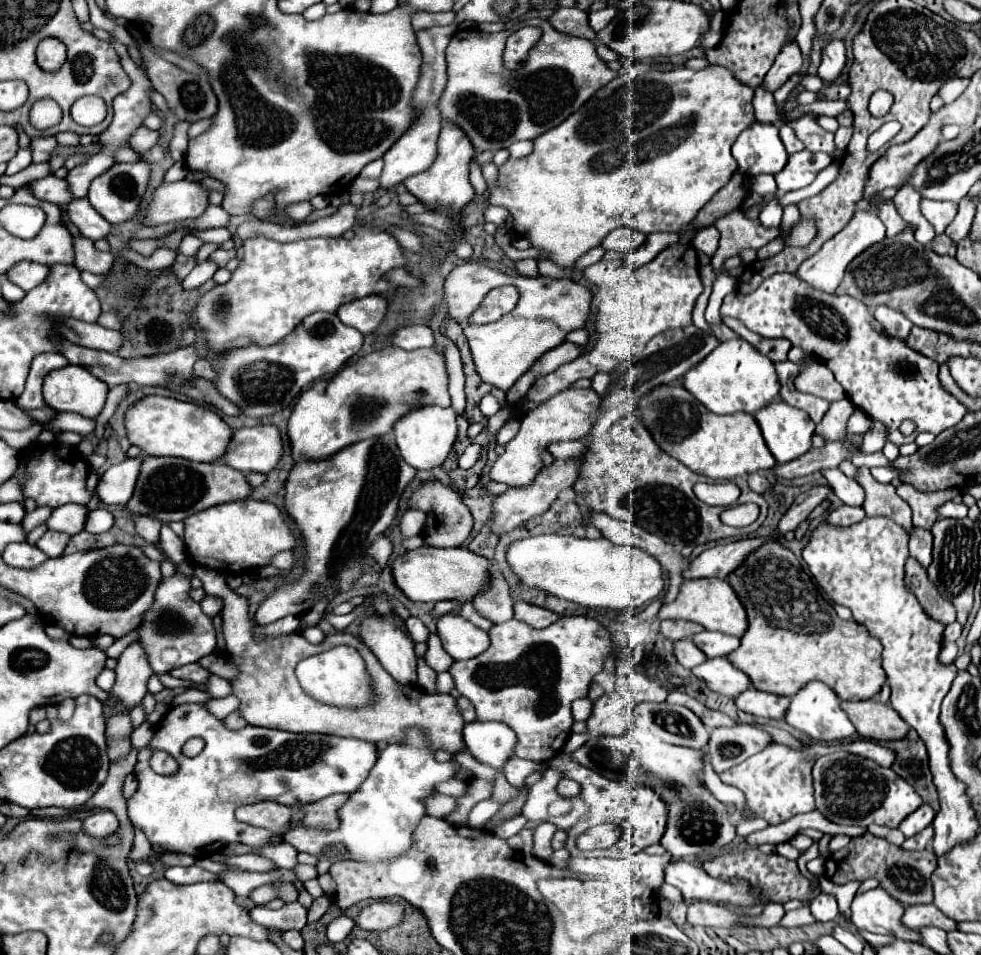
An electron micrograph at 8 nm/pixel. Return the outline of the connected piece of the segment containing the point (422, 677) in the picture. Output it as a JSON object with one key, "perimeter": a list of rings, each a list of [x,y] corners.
{"perimeter":[[[418,658],[418,686],[422,690],[428,690],[430,694],[438,694],[436,688],[436,672],[424,662],[424,658]]]}

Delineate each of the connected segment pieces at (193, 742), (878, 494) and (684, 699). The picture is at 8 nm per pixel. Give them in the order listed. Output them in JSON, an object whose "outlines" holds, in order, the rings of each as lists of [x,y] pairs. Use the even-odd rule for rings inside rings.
{"outlines":[[[[190,738],[184,746],[182,746],[182,754],[186,756],[196,756],[202,752],[202,746],[204,746],[204,740],[202,738]]],[[[860,468],[858,484],[866,492],[866,500],[862,504],[866,516],[884,516],[884,518],[890,518],[896,524],[900,524],[906,532],[912,530],[912,510],[908,508],[908,504],[904,500],[900,500],[900,496],[896,494],[896,488],[892,484],[890,486],[878,484],[870,476],[868,468]]],[[[670,692],[666,702],[670,702],[670,704],[682,704],[682,706],[690,708],[690,710],[692,710],[700,720],[702,720],[702,724],[704,724],[704,726],[708,726],[708,728],[722,728],[722,726],[724,726],[724,728],[730,728],[730,726],[734,726],[734,724],[736,724],[730,716],[726,716],[726,714],[722,714],[722,712],[716,712],[716,710],[706,708],[702,702],[698,702],[696,698],[692,698],[692,696],[688,696],[688,694]]]]}

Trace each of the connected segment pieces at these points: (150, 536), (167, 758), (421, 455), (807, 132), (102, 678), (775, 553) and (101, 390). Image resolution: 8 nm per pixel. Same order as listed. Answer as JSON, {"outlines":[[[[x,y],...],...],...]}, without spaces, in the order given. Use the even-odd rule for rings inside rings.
{"outlines":[[[[134,516],[134,524],[136,524],[136,532],[150,544],[158,544],[158,536],[160,536],[160,522],[152,520],[148,516]]],[[[154,752],[150,756],[150,768],[158,774],[174,774],[176,772],[176,760],[166,752]]],[[[420,408],[416,412],[410,412],[408,416],[404,416],[404,420],[400,420],[400,424],[396,424],[394,436],[406,464],[416,470],[438,468],[448,458],[458,436],[456,414],[452,408]]],[[[814,114],[802,116],[794,122],[790,122],[790,126],[794,128],[796,136],[804,142],[804,146],[812,152],[825,152],[832,155],[834,158],[842,158],[842,153],[836,149],[834,143],[834,134],[822,130],[816,122],[814,122]],[[838,151],[838,155],[834,155]]],[[[104,668],[104,670],[100,672],[100,676],[96,678],[96,682],[98,682],[98,686],[100,686],[102,690],[110,692],[110,690],[112,690],[112,684],[114,684],[114,670]]],[[[778,542],[762,544],[736,568],[736,572],[728,574],[728,582],[746,608],[748,630],[740,638],[740,646],[726,658],[750,678],[754,688],[764,692],[790,690],[780,692],[780,696],[792,696],[796,694],[796,688],[800,688],[800,684],[808,680],[820,680],[828,684],[840,696],[840,700],[868,700],[876,692],[880,692],[886,680],[886,674],[880,666],[880,640],[870,636],[870,632],[862,624],[840,620],[834,604],[804,572],[798,558],[788,548],[780,546]]],[[[68,364],[44,380],[44,400],[56,412],[76,412],[96,420],[106,404],[108,386],[80,366]]]]}

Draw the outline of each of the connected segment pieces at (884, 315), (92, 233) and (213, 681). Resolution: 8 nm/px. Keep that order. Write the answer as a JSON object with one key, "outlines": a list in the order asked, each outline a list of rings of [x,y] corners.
{"outlines":[[[[884,306],[874,308],[872,314],[878,320],[878,324],[884,328],[884,334],[898,338],[898,340],[908,338],[912,322],[906,316],[900,316],[900,312],[892,312],[892,308],[884,308]]],[[[86,198],[72,200],[72,204],[68,204],[68,216],[80,228],[82,236],[94,242],[108,238],[108,232],[112,230],[112,226],[88,204]]],[[[208,676],[204,682],[204,692],[208,692],[212,698],[224,698],[230,694],[230,682],[220,676]]]]}

